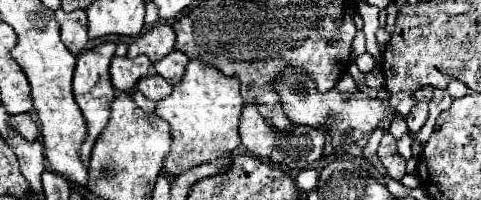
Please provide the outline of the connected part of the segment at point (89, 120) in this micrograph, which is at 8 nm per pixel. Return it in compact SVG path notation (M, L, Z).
M103 43L77 57L77 67L75 67L75 75L73 75L73 95L85 117L85 123L87 123L87 137L79 149L79 155L83 157L83 165L89 165L93 143L99 137L99 133L103 131L103 127L107 125L109 105L115 99L115 87L111 85L111 77L109 77L109 63L113 59L113 53L115 53L115 43Z

